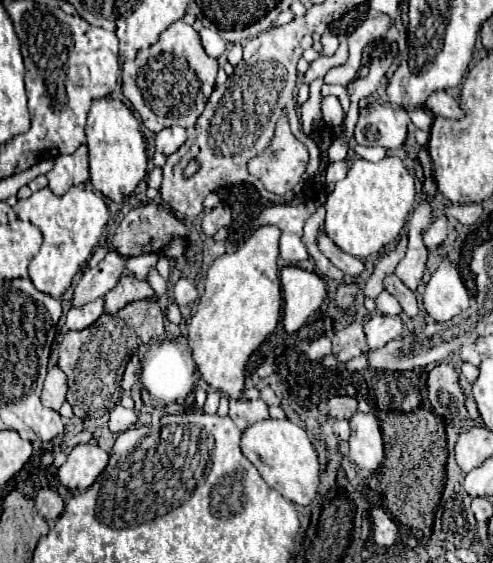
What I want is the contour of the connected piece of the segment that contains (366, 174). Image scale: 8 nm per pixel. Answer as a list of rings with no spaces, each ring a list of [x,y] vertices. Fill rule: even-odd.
[[[389,155],[379,163],[355,159],[347,171],[347,177],[339,181],[333,193],[327,197],[325,231],[337,243],[337,247],[349,255],[375,255],[399,237],[407,223],[409,211],[413,209],[415,195],[415,179],[409,175],[399,157]]]

